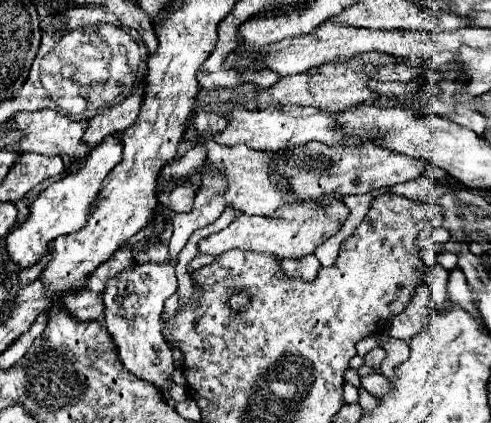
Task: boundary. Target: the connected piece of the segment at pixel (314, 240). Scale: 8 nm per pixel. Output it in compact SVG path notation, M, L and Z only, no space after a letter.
M305 201L305 203L295 203L295 205L285 205L277 215L265 219L265 217L249 217L249 215L239 215L235 217L225 229L211 233L209 237L203 237L199 241L199 253L207 255L221 255L229 249L241 249L241 251L259 251L259 253L273 253L281 259L285 257L303 257L313 253L325 239L333 237L345 223L349 215L349 209L345 207L343 201L325 203L325 207L317 207L315 201Z

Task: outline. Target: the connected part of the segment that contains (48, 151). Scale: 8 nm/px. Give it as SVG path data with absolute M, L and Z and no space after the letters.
M39 109L39 111L31 111L31 113L17 113L13 115L13 121L17 125L17 129L25 135L25 139L21 139L21 143L17 143L17 151L37 151L45 157L71 157L71 161L81 161L85 159L93 147L89 143L83 141L83 133L87 127L87 121L73 121L53 109Z

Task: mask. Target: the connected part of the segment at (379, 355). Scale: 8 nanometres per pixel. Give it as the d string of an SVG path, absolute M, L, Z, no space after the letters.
M381 347L371 349L363 359L365 359L365 363L367 363L367 365L371 365L371 367L379 369L379 367L381 367L381 363L383 363L383 359L385 359L385 351L383 351Z

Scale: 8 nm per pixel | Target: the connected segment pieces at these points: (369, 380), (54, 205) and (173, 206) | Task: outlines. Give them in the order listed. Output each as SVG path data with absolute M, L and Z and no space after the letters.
M371 373L367 377L361 377L361 387L367 389L371 395L387 395L389 381L381 373Z
M117 133L109 135L101 145L95 147L95 151L85 159L81 165L81 171L69 173L67 177L51 183L33 203L31 213L25 223L21 223L17 229L13 229L5 239L5 249L9 253L9 259L17 265L17 269L29 269L35 263L39 263L49 247L49 241L57 239L59 235L69 235L79 231L87 223L87 215L91 211L91 203L99 195L99 187L103 179L109 175L109 171L121 163L121 151L123 145L117 141Z
M185 183L185 185L177 185L169 191L163 191L159 195L159 203L163 205L163 209L173 211L173 213L183 213L183 211L191 211L193 207L193 199L195 199L195 185L193 183Z

